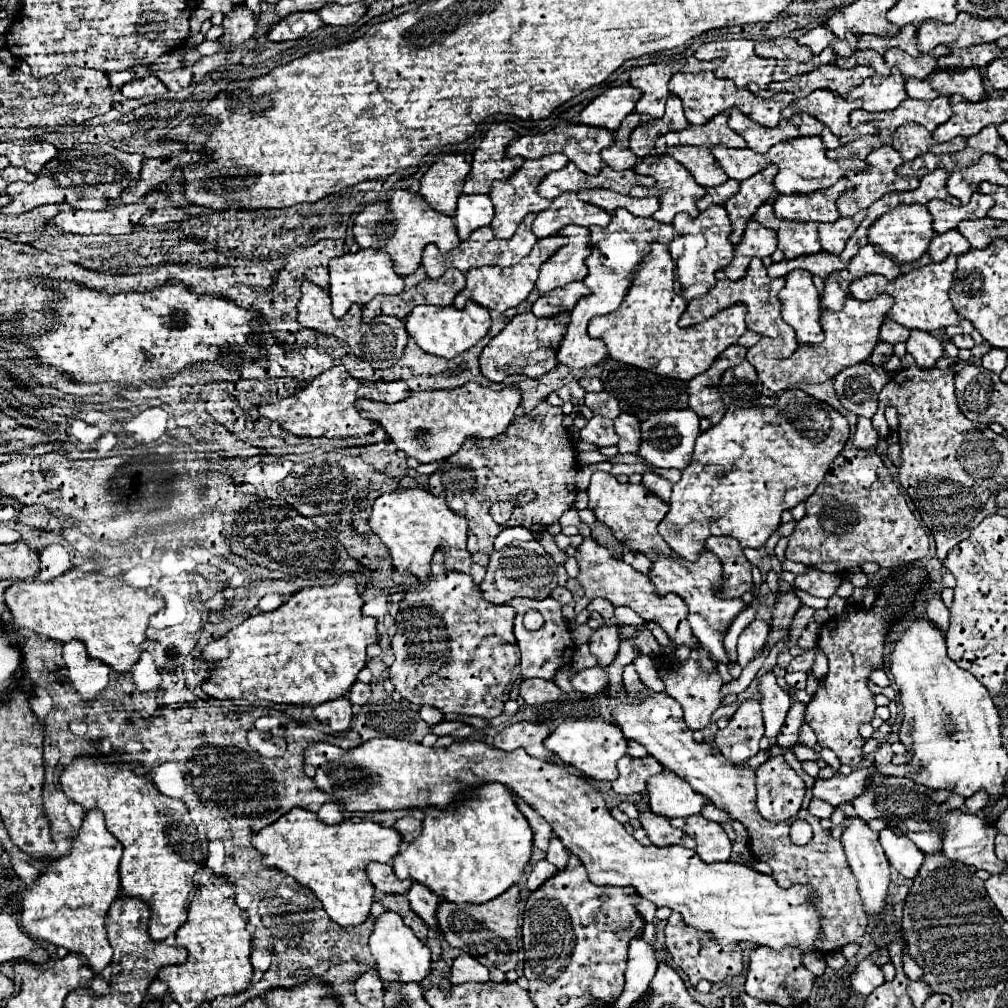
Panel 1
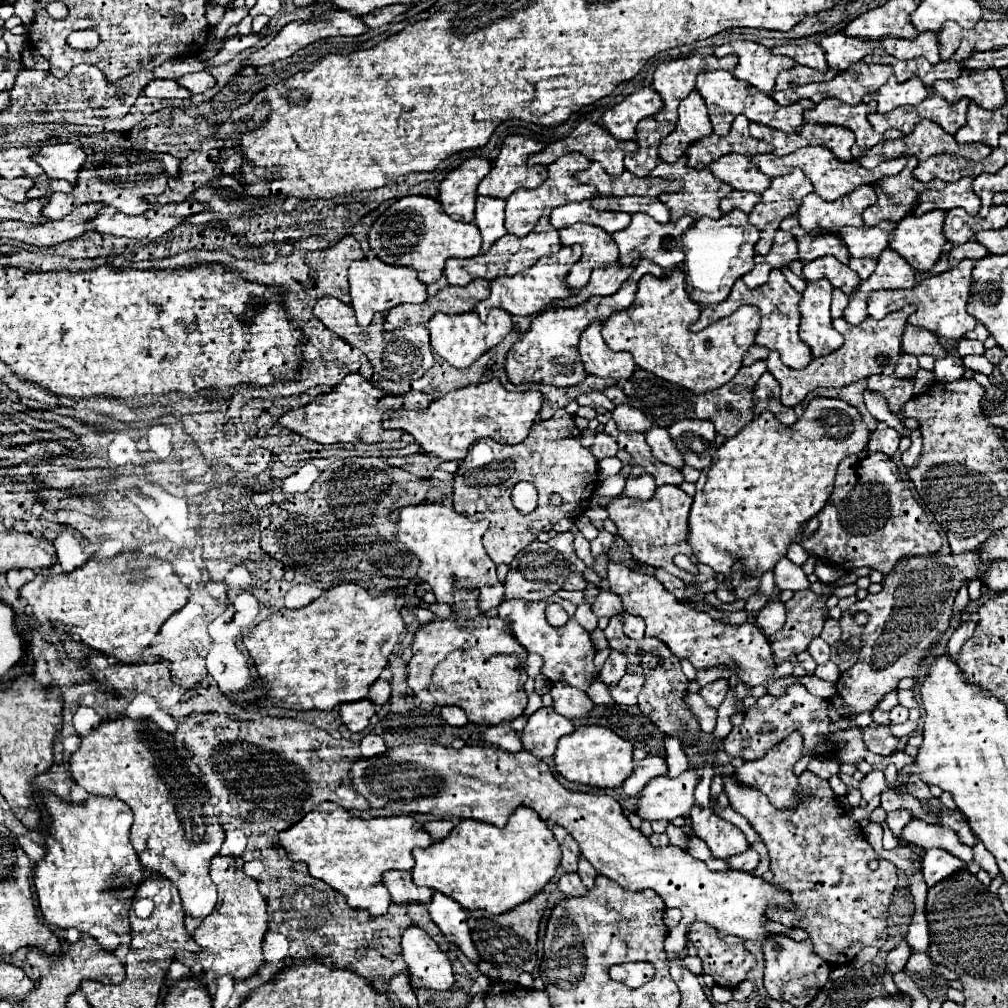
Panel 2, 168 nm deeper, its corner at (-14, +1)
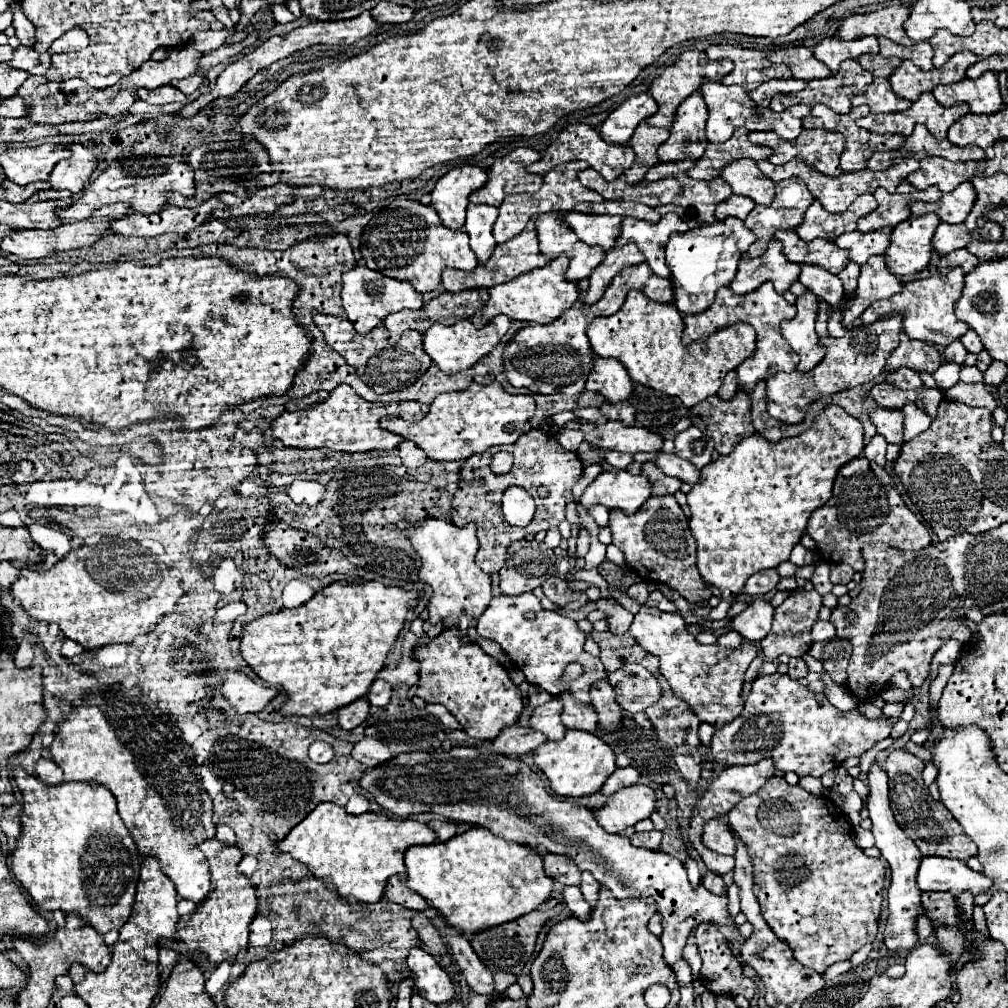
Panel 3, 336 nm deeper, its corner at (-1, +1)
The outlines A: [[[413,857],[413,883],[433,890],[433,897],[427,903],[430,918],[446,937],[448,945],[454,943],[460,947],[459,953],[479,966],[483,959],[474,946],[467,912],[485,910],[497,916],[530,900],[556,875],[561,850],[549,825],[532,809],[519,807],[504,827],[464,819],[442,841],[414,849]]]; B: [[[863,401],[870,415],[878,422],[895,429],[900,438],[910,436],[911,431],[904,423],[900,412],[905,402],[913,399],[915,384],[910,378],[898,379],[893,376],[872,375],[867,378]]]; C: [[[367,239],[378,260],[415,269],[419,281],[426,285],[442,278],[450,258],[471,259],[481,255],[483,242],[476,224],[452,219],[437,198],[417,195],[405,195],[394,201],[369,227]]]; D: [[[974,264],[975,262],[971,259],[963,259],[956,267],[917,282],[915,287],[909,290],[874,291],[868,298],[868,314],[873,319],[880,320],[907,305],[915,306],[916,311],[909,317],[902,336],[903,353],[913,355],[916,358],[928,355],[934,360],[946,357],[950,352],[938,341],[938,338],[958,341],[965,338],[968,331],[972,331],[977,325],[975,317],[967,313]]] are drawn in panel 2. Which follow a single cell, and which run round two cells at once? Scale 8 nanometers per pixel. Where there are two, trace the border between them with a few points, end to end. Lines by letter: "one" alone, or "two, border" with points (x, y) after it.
A: two, border (433, 892), (438, 891), (449, 896), (467, 911)
B: two, border (867, 388), (878, 392), (887, 402), (888, 408), (893, 413), (899, 414)
C: one
D: two, border (908, 324), (926, 328), (938, 337)

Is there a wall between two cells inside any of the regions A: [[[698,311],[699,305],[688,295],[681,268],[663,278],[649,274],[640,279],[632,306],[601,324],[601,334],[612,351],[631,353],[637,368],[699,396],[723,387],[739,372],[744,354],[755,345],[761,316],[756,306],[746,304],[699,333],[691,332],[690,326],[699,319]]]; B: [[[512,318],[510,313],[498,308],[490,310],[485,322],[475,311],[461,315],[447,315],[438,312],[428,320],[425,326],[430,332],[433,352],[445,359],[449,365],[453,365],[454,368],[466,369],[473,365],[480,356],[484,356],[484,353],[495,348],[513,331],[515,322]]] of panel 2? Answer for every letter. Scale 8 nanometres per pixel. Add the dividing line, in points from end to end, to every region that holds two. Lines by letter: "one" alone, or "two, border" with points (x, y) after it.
A: one
B: one

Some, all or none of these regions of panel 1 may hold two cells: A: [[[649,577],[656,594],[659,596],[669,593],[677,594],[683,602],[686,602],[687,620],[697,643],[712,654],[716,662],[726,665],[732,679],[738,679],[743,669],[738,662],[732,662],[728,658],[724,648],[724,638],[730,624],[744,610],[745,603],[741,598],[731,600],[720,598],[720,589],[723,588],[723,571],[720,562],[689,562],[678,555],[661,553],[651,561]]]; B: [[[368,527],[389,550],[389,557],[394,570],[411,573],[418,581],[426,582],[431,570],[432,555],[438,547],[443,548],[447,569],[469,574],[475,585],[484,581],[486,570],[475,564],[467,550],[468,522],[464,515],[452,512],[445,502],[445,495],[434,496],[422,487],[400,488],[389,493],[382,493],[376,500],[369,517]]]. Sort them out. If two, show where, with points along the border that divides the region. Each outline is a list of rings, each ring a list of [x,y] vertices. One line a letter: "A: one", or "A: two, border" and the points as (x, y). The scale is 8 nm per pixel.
A: one
B: one

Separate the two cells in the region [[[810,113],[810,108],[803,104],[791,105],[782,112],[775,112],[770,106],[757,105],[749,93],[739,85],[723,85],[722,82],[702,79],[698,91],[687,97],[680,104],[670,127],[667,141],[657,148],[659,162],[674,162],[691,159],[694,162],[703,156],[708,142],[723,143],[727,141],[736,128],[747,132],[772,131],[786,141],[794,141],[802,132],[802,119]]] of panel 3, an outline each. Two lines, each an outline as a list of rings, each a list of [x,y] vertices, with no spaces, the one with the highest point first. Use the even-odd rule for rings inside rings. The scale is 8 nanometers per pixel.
[[[702,79],[698,89],[707,104],[708,118],[706,122],[706,138],[710,143],[723,143],[727,141],[736,128],[744,128],[747,132],[772,131],[786,141],[794,141],[802,132],[802,119],[810,113],[810,108],[803,104],[791,105],[782,112],[775,112],[770,106],[757,105],[749,97],[749,93],[739,85],[723,85],[722,82]]]
[[[695,91],[677,107],[669,137],[657,148],[659,162],[700,159],[708,144],[707,118],[707,104],[700,91]]]

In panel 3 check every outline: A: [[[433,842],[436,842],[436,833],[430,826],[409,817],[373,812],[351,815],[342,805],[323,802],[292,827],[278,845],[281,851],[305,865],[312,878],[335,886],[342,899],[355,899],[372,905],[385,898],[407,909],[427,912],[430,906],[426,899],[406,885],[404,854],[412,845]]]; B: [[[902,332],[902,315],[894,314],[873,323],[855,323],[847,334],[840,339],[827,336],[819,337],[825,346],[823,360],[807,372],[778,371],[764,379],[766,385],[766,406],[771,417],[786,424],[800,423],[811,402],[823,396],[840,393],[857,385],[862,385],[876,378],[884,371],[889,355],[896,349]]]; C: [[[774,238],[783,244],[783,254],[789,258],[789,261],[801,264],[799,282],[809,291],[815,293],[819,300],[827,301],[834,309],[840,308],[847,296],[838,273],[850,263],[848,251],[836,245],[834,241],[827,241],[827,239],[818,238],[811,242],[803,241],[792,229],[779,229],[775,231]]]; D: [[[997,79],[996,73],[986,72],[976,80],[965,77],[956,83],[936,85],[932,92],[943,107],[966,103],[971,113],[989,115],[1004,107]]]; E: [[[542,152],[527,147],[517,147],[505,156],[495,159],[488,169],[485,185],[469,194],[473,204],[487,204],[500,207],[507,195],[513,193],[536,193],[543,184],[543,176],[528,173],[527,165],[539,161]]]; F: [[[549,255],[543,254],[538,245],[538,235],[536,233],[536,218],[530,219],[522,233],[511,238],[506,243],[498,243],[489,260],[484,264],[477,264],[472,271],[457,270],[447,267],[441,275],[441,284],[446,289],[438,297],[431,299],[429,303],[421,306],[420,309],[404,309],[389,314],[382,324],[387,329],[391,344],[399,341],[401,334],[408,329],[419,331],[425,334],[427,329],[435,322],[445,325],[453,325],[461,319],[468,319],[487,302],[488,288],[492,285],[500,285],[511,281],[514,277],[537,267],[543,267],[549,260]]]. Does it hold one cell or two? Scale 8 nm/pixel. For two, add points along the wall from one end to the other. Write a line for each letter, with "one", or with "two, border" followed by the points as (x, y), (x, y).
A: two, border (405, 872), (397, 872), (386, 881), (383, 897)
B: one
C: two, border (801, 264), (819, 264), (829, 272), (837, 275)
D: one
E: one
F: two, border (487, 288), (475, 287), (457, 291), (446, 290)

